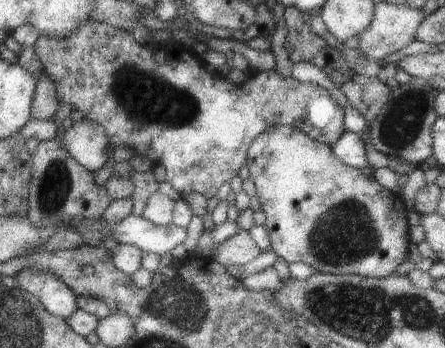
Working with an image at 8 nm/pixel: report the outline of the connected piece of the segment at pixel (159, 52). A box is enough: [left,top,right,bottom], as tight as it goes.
[32,20,345,199]

